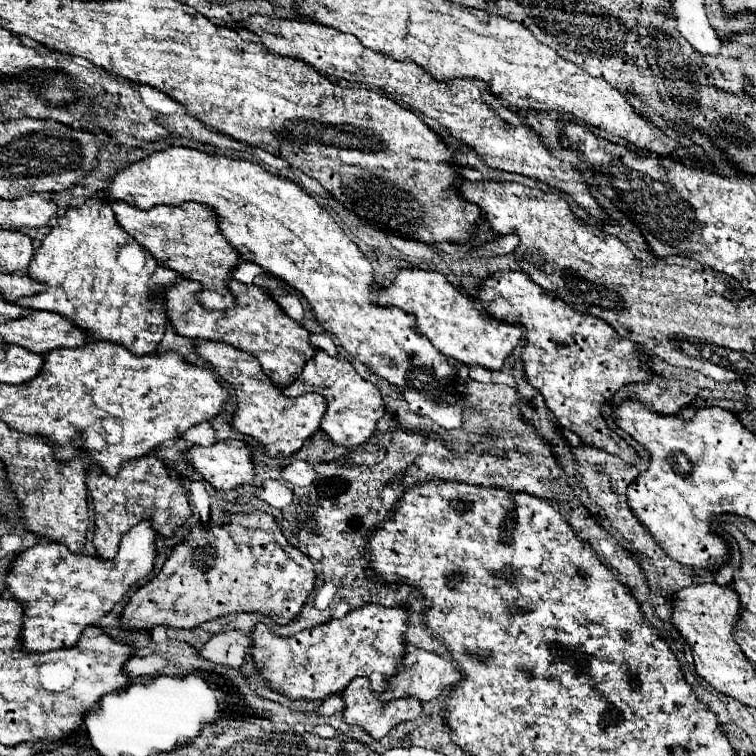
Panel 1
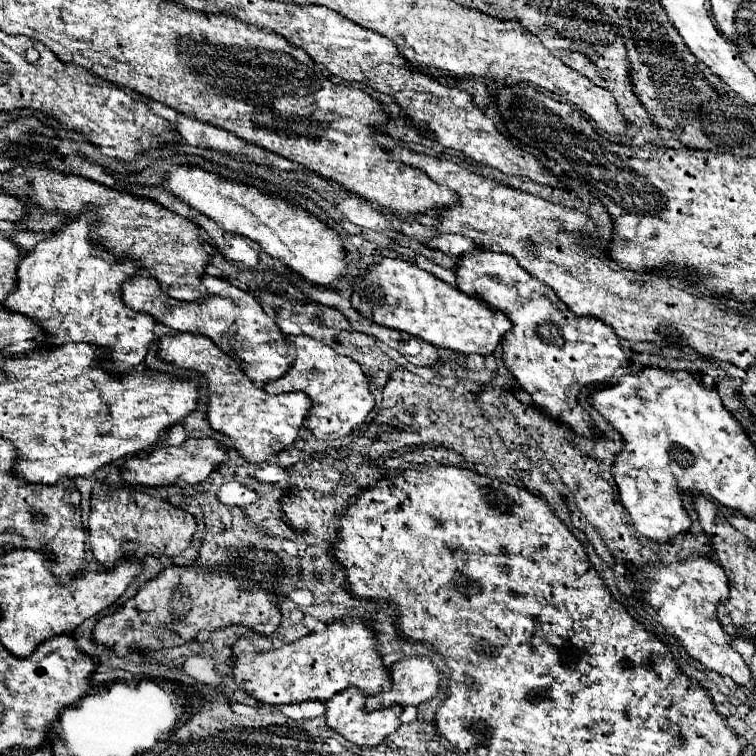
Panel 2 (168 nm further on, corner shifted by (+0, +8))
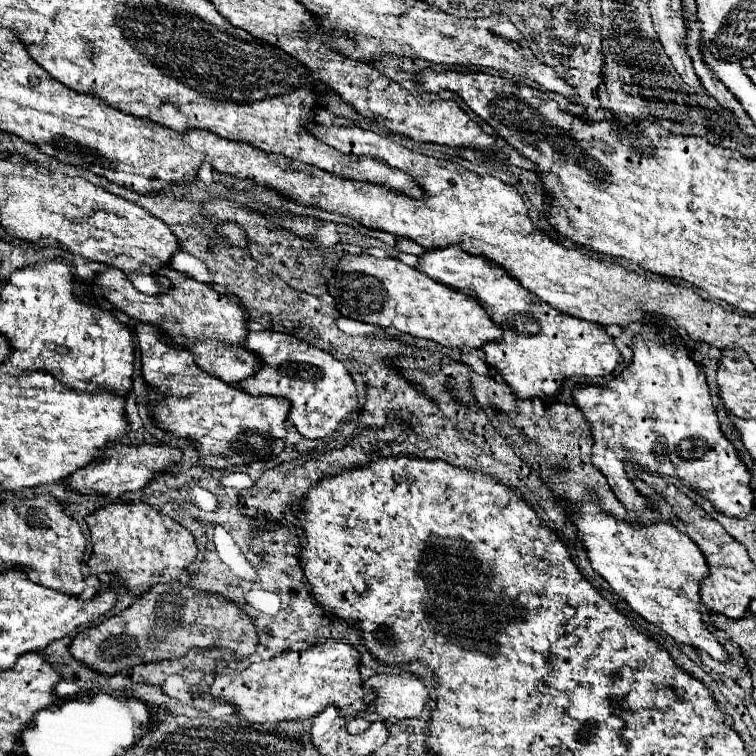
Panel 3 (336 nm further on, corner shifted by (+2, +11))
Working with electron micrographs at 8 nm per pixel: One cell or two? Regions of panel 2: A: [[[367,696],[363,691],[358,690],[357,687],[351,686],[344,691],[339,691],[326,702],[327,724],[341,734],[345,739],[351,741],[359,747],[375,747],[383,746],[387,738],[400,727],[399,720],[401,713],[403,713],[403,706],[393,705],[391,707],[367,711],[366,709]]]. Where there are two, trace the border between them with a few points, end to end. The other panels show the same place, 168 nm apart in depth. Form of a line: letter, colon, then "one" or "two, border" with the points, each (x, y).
A: one

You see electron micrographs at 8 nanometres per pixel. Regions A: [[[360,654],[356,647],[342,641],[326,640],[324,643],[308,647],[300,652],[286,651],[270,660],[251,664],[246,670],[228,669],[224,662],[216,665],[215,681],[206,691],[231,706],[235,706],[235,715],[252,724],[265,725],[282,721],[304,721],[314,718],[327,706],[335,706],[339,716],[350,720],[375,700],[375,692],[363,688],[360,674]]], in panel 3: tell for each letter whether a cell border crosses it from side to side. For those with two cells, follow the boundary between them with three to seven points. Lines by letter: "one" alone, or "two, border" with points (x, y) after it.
A: one

